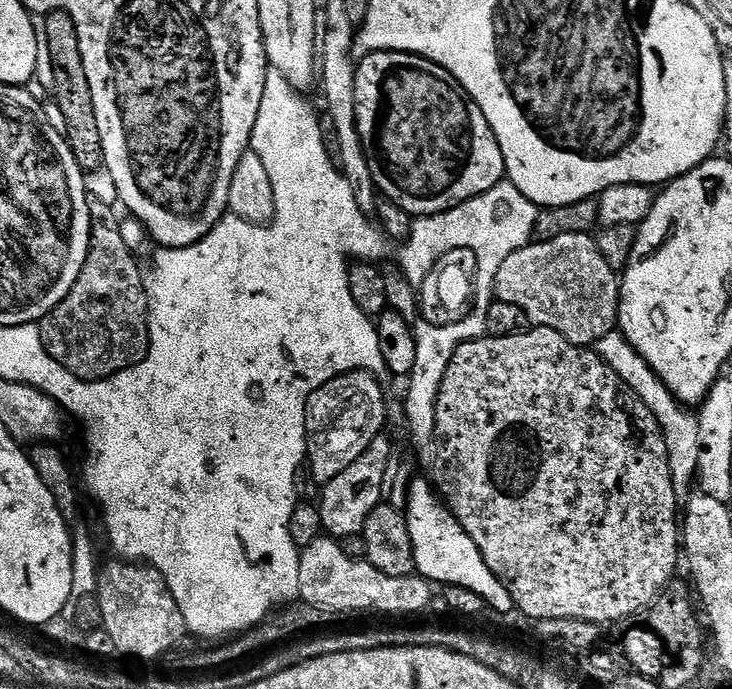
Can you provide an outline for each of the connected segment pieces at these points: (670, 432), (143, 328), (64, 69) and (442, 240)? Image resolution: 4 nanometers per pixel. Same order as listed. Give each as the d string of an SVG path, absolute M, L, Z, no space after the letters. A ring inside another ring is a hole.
M617 330L606 335L595 344L594 350L614 370L655 416L666 442L667 460L670 462L671 481L677 503L687 503L696 480L699 451L699 417L689 407L683 405L672 391L654 374L645 359L629 344L623 332Z
M89 199L90 218L92 225L90 226L90 246L86 254L86 262L82 266L82 270L78 274L78 278L74 282L74 286L70 290L70 294L66 294L66 298L62 298L62 302L58 302L58 306L54 306L52 312L44 315L44 319L39 321L40 342L44 345L45 350L50 354L50 358L54 358L62 366L66 366L66 370L70 370L70 374L74 374L83 380L105 380L114 374L118 374L122 370L126 370L130 366L134 366L138 362L142 362L148 357L148 289L146 287L146 276L140 272L140 264L137 253L130 250L130 246L126 246L125 240L122 239L122 230L120 229L121 217L116 216L116 212L104 200Z
M49 12L45 15L46 35L54 70L54 96L56 108L64 119L62 131L70 150L85 173L92 174L104 163L102 133L98 130L98 118L94 114L94 94L90 94L90 82L86 79L86 66L82 66L82 50L78 50L78 30L65 12Z
M511 182L498 183L486 194L468 200L465 204L459 204L457 208L440 212L437 216L417 219L407 240L399 245L399 271L412 272L416 280L421 280L429 264L442 258L442 254L448 253L448 248L468 244L468 248L476 248L476 252L480 252L480 260L484 260L488 276L496 276L502 262L506 262L512 252L524 248L533 239L537 211L537 205Z

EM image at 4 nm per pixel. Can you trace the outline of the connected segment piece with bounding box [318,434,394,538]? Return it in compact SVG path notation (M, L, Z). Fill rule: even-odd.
M381 434L362 450L362 454L338 478L334 478L329 484L323 485L324 492L318 499L320 517L324 532L332 538L344 538L340 536L359 537L366 526L366 518L374 514L374 510L385 499L384 485L389 468L393 467L392 444L387 440L387 435Z

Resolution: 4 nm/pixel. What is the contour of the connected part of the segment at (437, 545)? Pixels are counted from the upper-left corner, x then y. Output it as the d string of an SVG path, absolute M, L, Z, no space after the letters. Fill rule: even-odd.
M413 479L408 486L408 505L406 507L408 525L410 526L410 542L414 542L414 562L416 572L425 580L436 586L466 586L466 590L474 590L484 599L485 605L502 615L508 616L517 611L514 598L510 598L510 590L498 582L494 570L486 566L478 546L474 546L474 538L462 530L458 518L449 510L433 481Z

